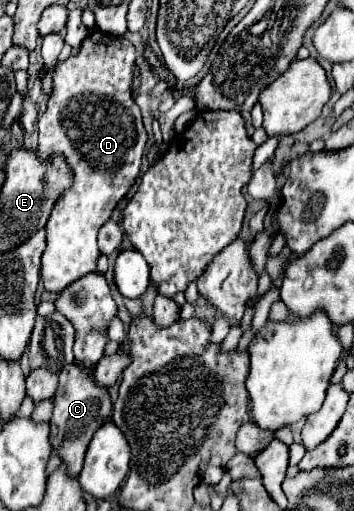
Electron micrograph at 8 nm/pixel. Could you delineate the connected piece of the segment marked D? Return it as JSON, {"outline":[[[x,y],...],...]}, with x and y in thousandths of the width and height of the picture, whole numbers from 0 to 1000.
{"outline":[[[288,63],[254,67],[215,110],[169,121],[153,137],[153,180],[136,192],[130,219],[107,231],[107,301],[119,313],[141,313],[147,305],[181,305],[198,321],[203,364],[175,376],[158,391],[141,427],[130,434],[130,489],[119,497],[113,544],[130,568],[175,571],[198,552],[226,540],[266,532],[271,513],[282,505],[271,462],[282,442],[316,423],[328,399],[356,384],[373,368],[390,337],[395,313],[412,286],[412,254],[401,247],[401,223],[384,200],[373,196],[373,153],[384,129],[384,98],[379,86],[356,74],[311,74]]]}

